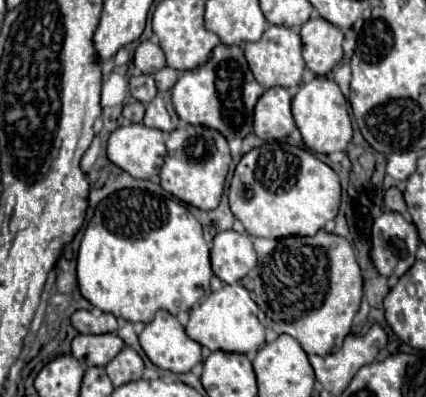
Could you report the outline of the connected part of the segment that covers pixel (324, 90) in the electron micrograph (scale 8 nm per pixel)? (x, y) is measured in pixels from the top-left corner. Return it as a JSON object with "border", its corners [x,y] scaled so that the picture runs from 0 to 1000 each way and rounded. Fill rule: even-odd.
{"border":[[[749,191],[749,196],[735,196],[730,207],[711,212],[702,222],[702,232],[692,237],[683,267],[688,267],[688,297],[711,343],[711,358],[730,383],[777,388],[777,383],[800,383],[815,373],[815,363],[824,358],[824,343],[829,343],[824,297],[815,282],[815,252],[782,202]]]}

